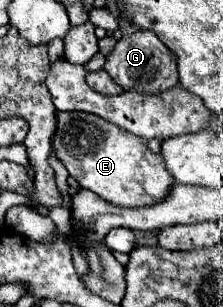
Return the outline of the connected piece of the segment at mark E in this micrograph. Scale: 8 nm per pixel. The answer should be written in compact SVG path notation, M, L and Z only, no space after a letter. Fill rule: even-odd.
M59 113L53 149L67 167L69 175L83 189L93 191L117 207L153 205L161 201L173 185L173 177L163 167L161 155L151 153L147 143L143 143L139 137L133 137L129 131L123 131L91 113Z

